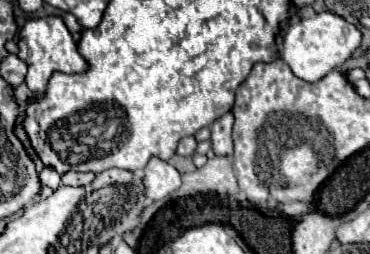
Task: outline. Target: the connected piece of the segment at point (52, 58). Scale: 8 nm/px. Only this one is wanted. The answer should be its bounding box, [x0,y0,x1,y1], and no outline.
[16,16,88,94]

